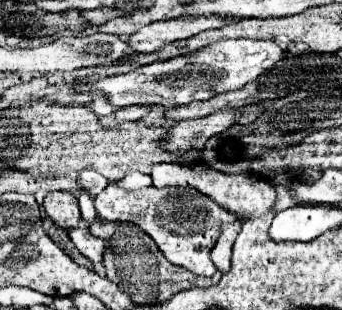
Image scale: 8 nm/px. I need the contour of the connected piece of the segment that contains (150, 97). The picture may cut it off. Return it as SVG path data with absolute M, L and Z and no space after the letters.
M229 39L229 41L217 41L209 45L209 49L201 49L189 57L177 57L169 61L157 61L153 65L143 65L133 73L127 75L117 75L117 77L107 77L91 85L77 85L79 91L103 91L107 99L117 105L117 107L127 107L127 105L163 105L163 107L179 107L187 105L191 101L207 101L219 93L235 91L241 89L243 85L255 81L261 73L271 69L279 59L283 57L283 51L279 49L277 43L273 41L251 41L251 39Z

